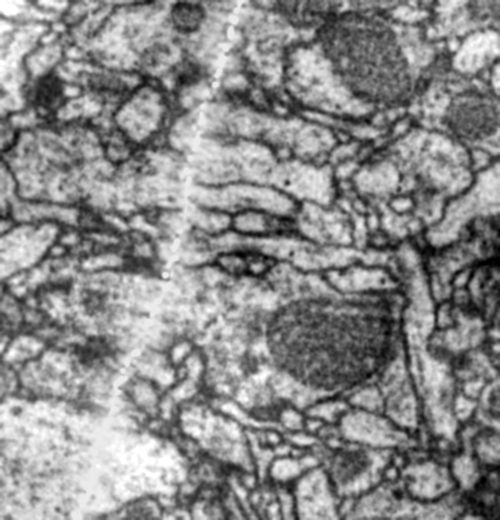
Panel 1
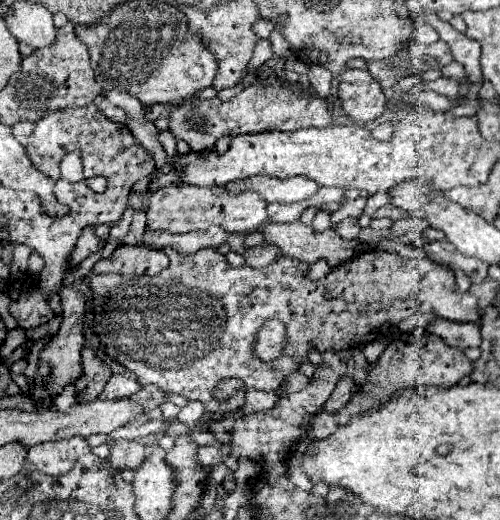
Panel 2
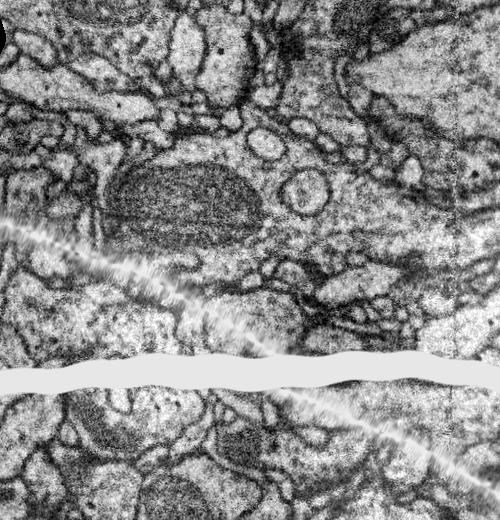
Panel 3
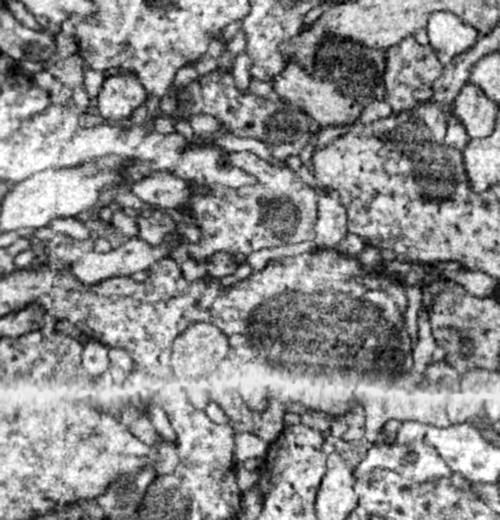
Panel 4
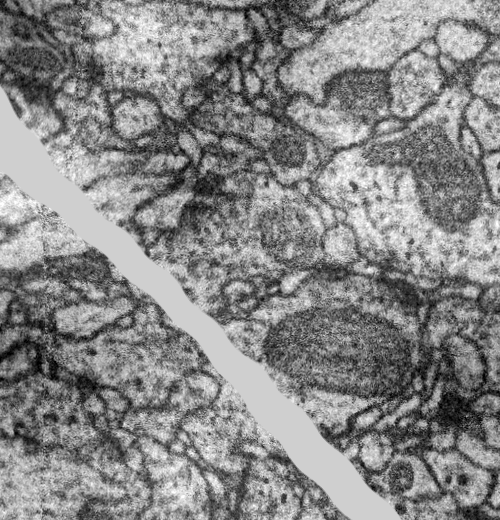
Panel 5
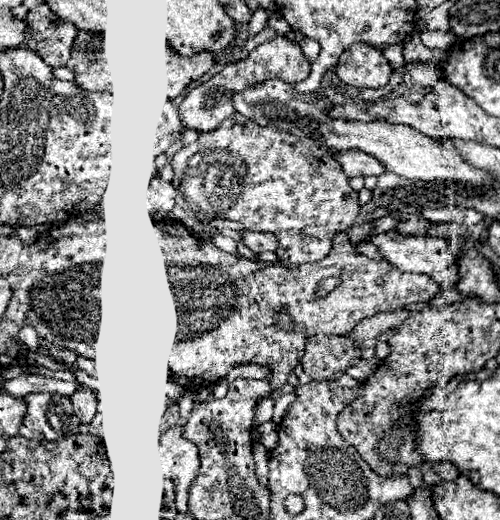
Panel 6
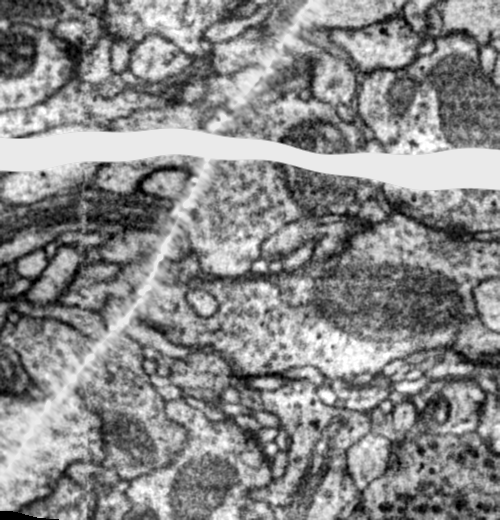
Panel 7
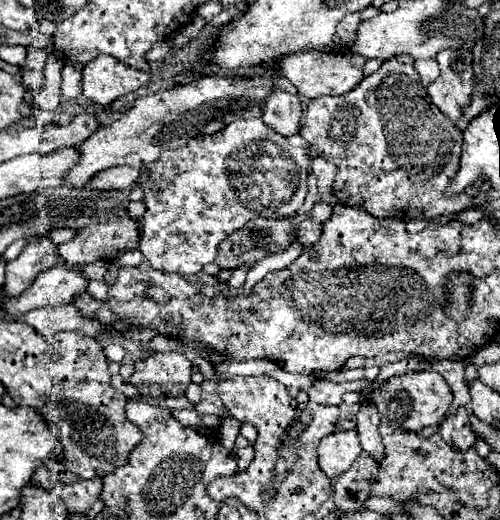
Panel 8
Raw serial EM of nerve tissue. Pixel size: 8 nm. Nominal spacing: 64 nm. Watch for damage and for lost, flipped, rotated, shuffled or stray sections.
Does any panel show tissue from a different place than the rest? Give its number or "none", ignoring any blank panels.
none

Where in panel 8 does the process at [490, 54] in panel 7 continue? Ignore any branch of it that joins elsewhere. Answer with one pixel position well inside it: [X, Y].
[428, 70]

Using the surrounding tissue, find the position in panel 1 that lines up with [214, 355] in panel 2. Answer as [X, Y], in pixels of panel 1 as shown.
[275, 368]

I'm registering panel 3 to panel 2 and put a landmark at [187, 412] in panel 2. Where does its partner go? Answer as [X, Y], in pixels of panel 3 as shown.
[225, 123]

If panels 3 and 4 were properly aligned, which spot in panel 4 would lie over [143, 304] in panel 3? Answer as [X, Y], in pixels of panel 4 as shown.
[378, 241]

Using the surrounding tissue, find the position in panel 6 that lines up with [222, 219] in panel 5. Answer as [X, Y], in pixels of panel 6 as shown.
[283, 168]

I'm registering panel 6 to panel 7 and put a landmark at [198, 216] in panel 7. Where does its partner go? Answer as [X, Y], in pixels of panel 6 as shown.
[336, 212]

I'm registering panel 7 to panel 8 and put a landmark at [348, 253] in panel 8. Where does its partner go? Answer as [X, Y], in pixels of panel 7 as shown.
[395, 258]

